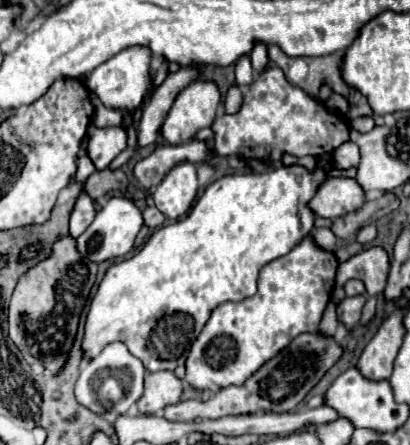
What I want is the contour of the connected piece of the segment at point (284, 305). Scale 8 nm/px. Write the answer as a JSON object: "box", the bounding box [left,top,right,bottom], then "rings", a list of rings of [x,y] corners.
{"box":[186,235,338,391],"rings":[[[308,235],[302,243],[298,243],[288,255],[278,257],[270,261],[268,265],[262,267],[260,277],[258,277],[258,293],[238,301],[238,303],[222,303],[218,305],[208,323],[204,325],[200,337],[192,343],[190,353],[186,357],[186,381],[198,389],[198,391],[220,391],[222,387],[228,385],[242,385],[256,369],[260,369],[266,361],[276,357],[282,349],[288,347],[292,337],[300,333],[312,333],[318,329],[318,323],[322,319],[324,307],[330,301],[330,293],[334,289],[334,279],[336,279],[336,269],[338,269],[338,259],[334,253],[318,249],[312,243],[312,237]]]}

